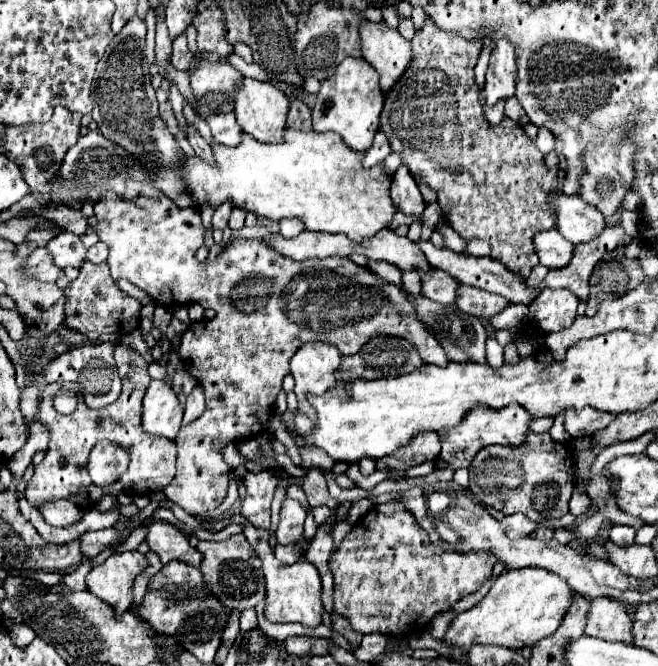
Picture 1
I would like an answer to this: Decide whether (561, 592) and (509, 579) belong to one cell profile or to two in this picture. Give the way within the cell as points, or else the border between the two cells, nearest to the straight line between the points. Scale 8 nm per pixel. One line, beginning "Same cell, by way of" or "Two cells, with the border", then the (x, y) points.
Same cell, by way of (533, 589)

